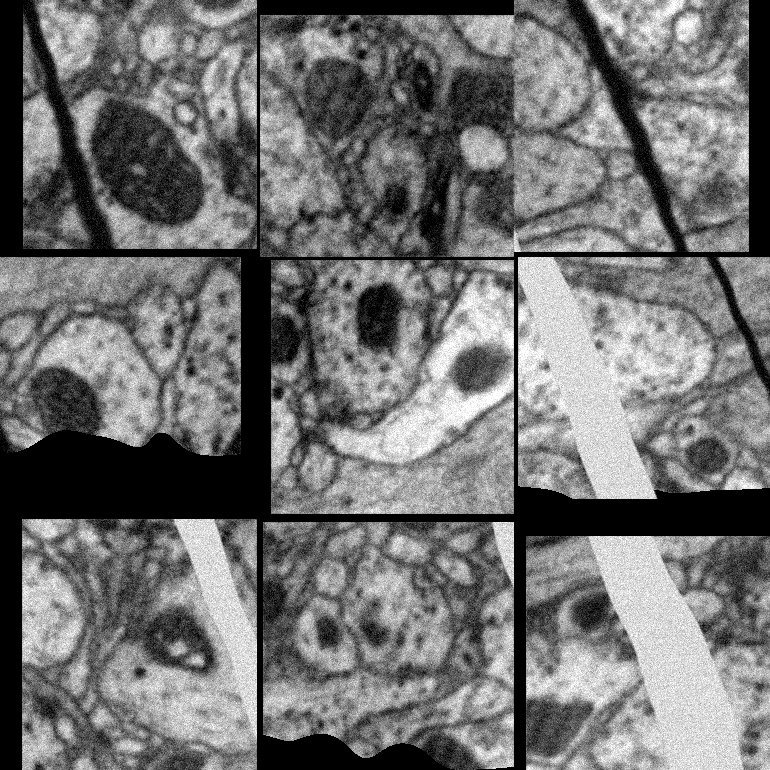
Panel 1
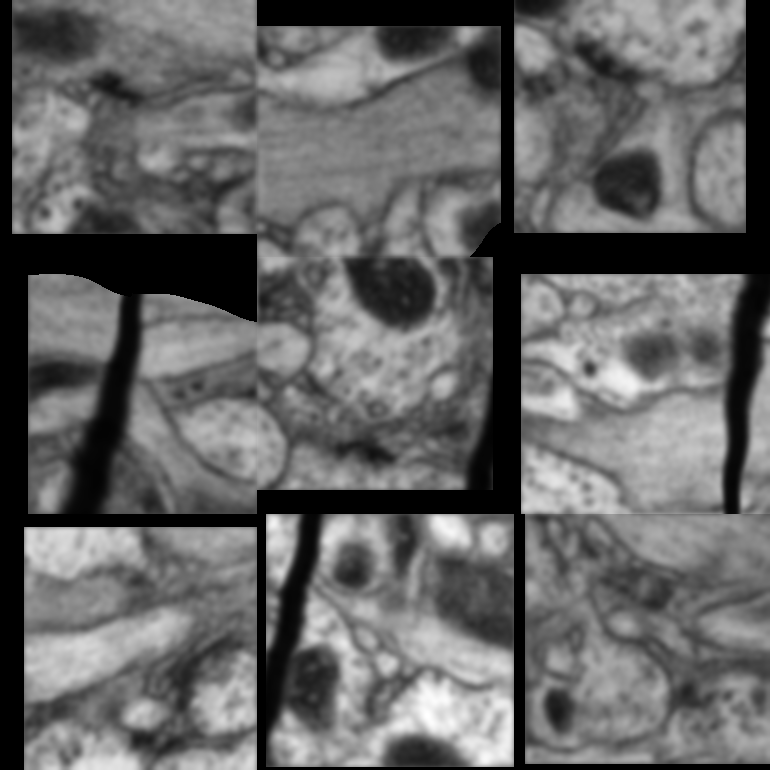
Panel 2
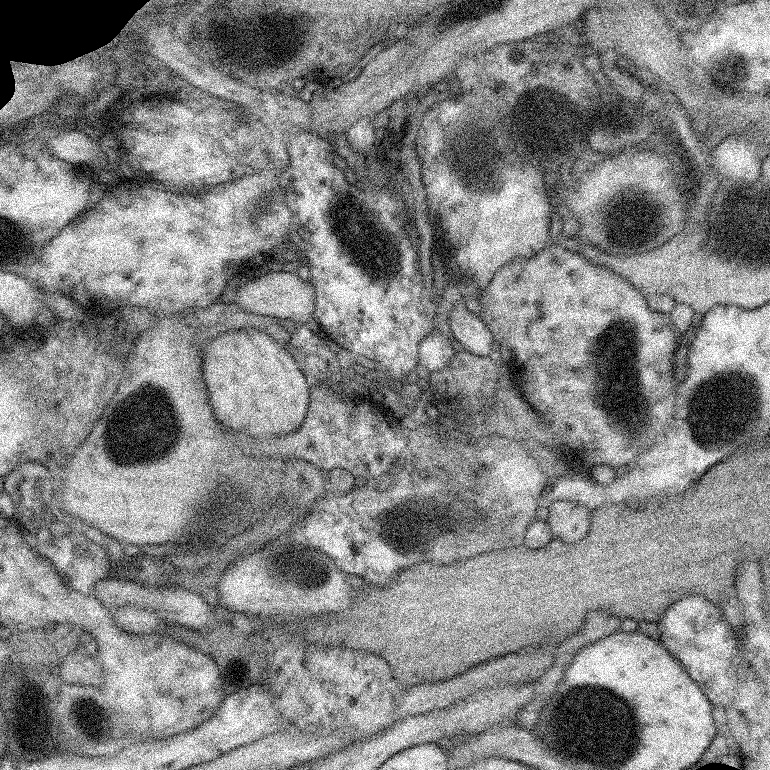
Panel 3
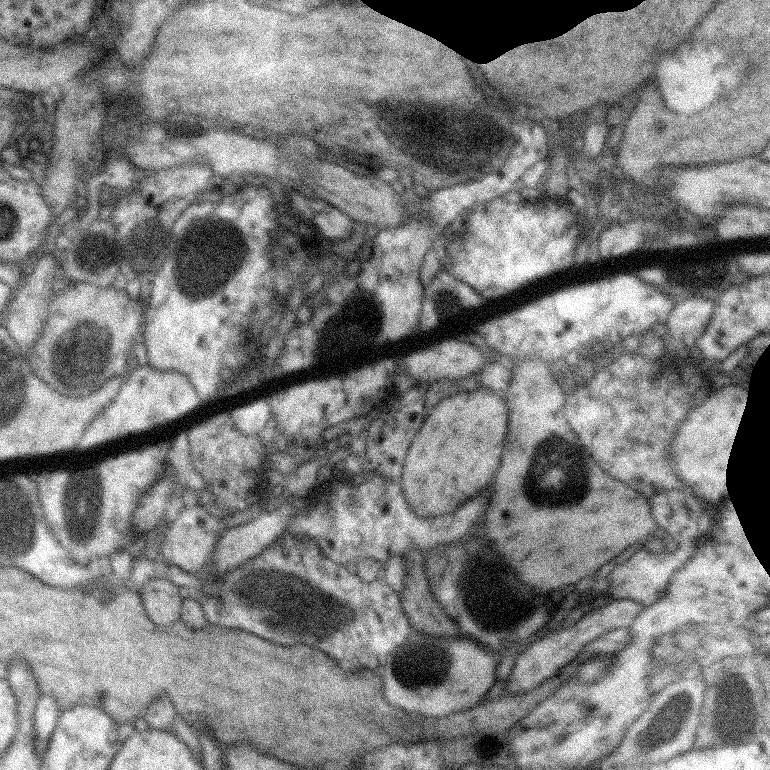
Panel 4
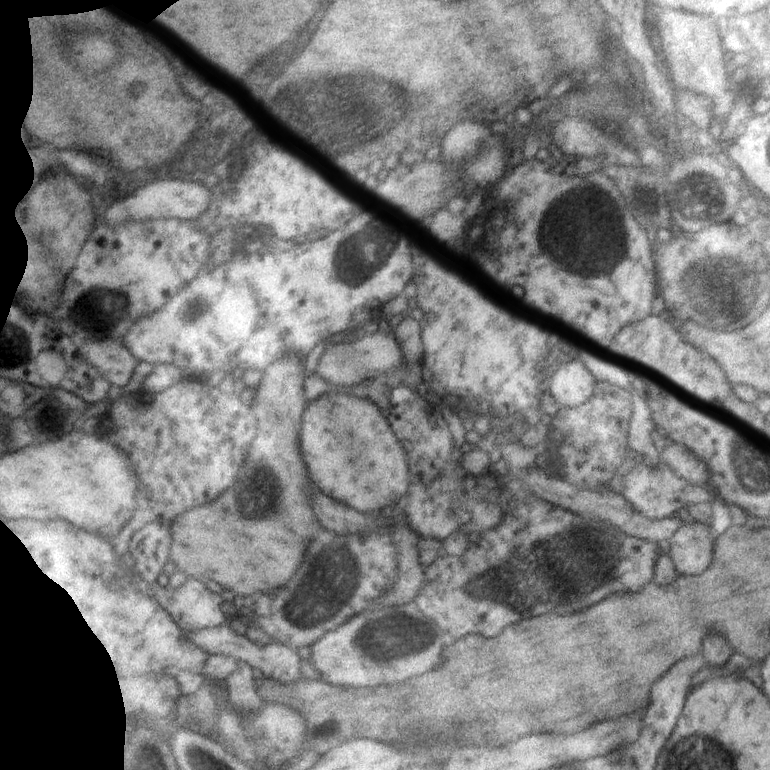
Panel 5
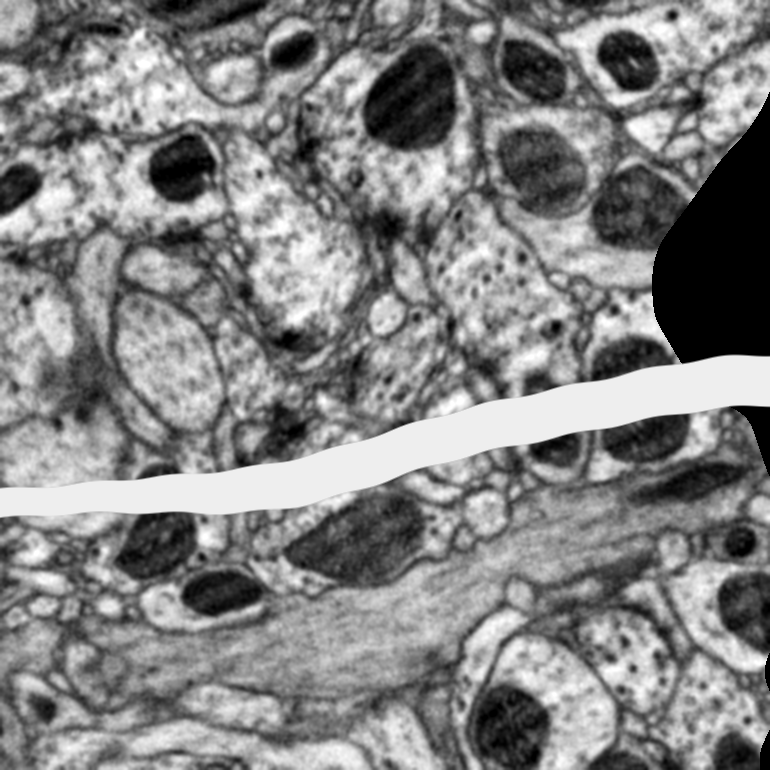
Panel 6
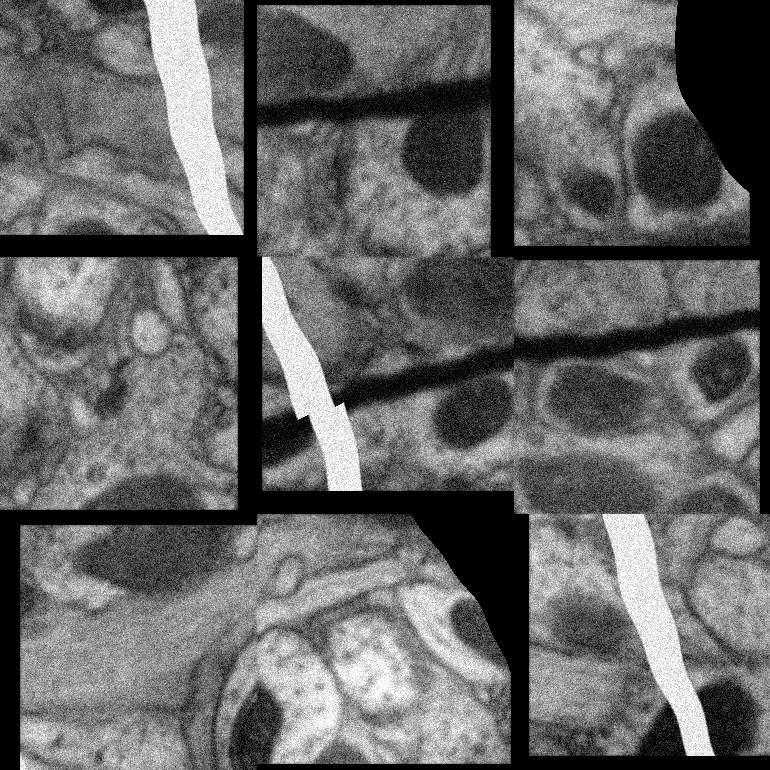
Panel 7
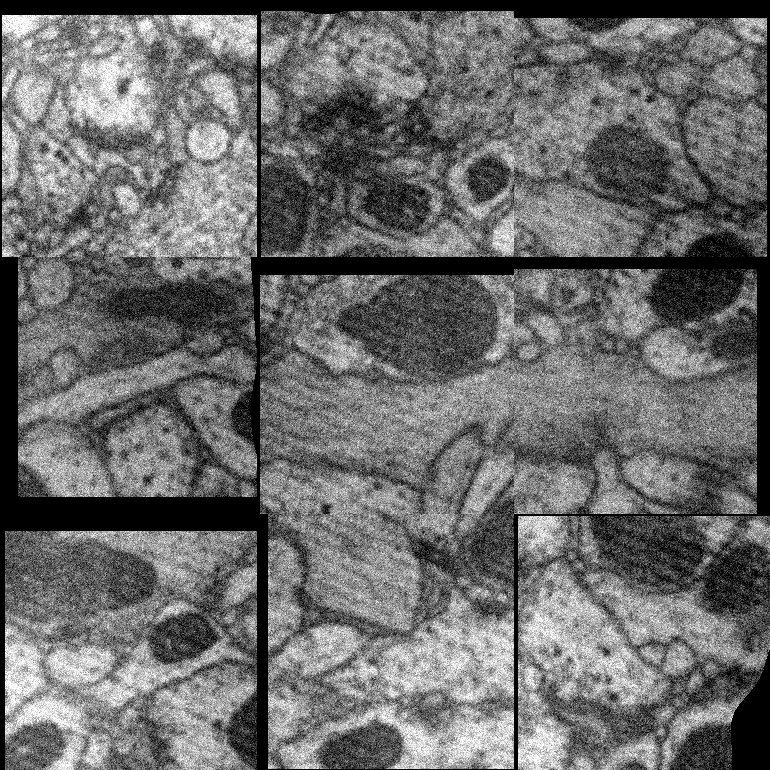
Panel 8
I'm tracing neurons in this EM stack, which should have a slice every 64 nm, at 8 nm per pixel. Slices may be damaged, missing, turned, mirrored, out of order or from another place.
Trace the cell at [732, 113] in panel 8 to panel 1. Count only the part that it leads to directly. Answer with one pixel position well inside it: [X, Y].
[535, 80]

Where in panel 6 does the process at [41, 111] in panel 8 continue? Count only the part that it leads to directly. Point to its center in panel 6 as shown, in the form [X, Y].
[208, 305]

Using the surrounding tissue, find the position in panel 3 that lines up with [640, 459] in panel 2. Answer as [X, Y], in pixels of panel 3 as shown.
[400, 632]

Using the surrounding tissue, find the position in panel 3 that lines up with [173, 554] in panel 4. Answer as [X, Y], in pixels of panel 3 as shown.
[543, 478]

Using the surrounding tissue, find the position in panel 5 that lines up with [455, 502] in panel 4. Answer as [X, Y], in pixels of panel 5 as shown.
[355, 507]

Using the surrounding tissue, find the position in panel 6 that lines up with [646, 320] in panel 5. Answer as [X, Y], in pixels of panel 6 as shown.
[472, 194]

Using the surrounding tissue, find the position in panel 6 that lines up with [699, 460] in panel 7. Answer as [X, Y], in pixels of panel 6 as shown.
[624, 142]

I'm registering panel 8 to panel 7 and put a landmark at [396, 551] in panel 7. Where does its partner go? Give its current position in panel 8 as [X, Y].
[186, 344]

